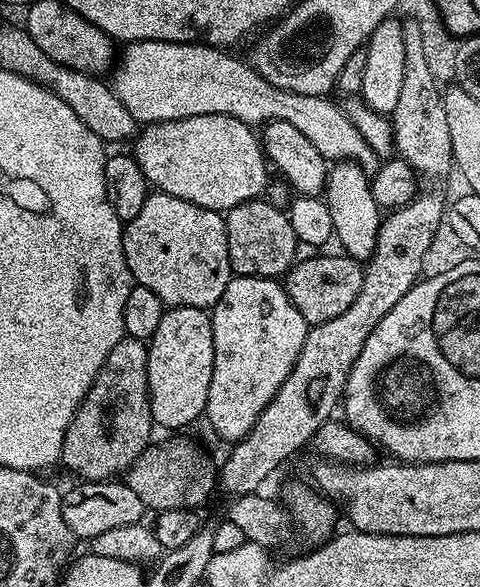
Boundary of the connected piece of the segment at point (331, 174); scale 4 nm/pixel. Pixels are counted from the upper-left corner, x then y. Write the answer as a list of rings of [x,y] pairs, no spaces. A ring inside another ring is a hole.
[[[337,161],[329,164],[328,174],[326,175],[326,183],[322,200],[326,203],[326,207],[330,211],[330,223],[335,240],[340,240],[340,245],[345,254],[355,257],[357,261],[364,263],[368,258],[376,252],[376,240],[380,234],[380,223],[382,220],[382,210],[376,204],[374,195],[372,194],[372,183],[366,171],[356,161]]]

